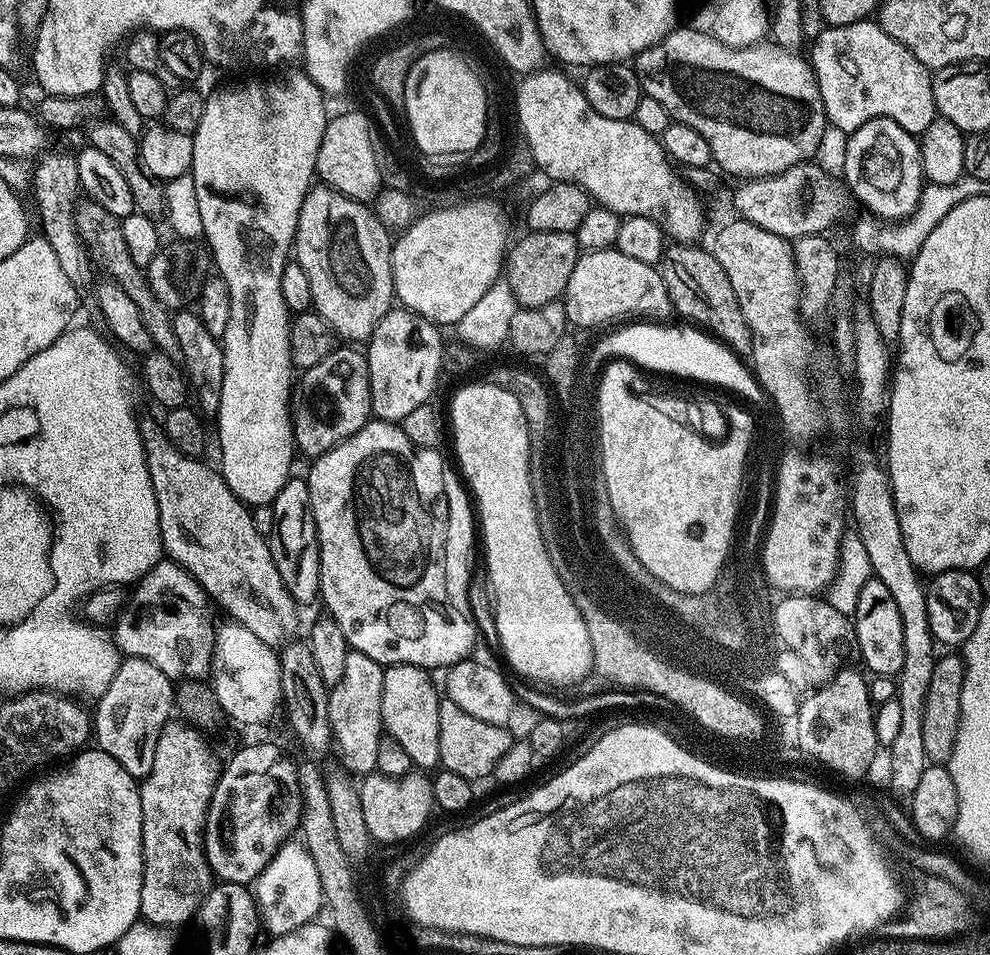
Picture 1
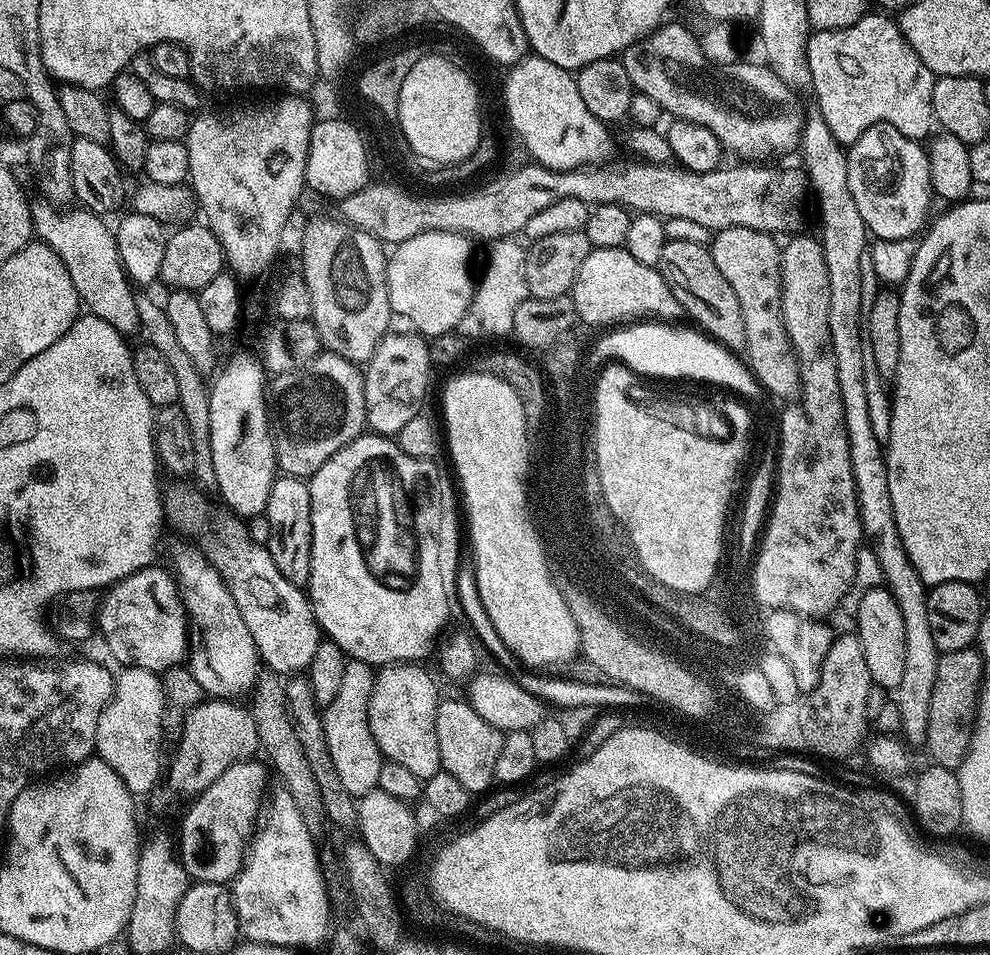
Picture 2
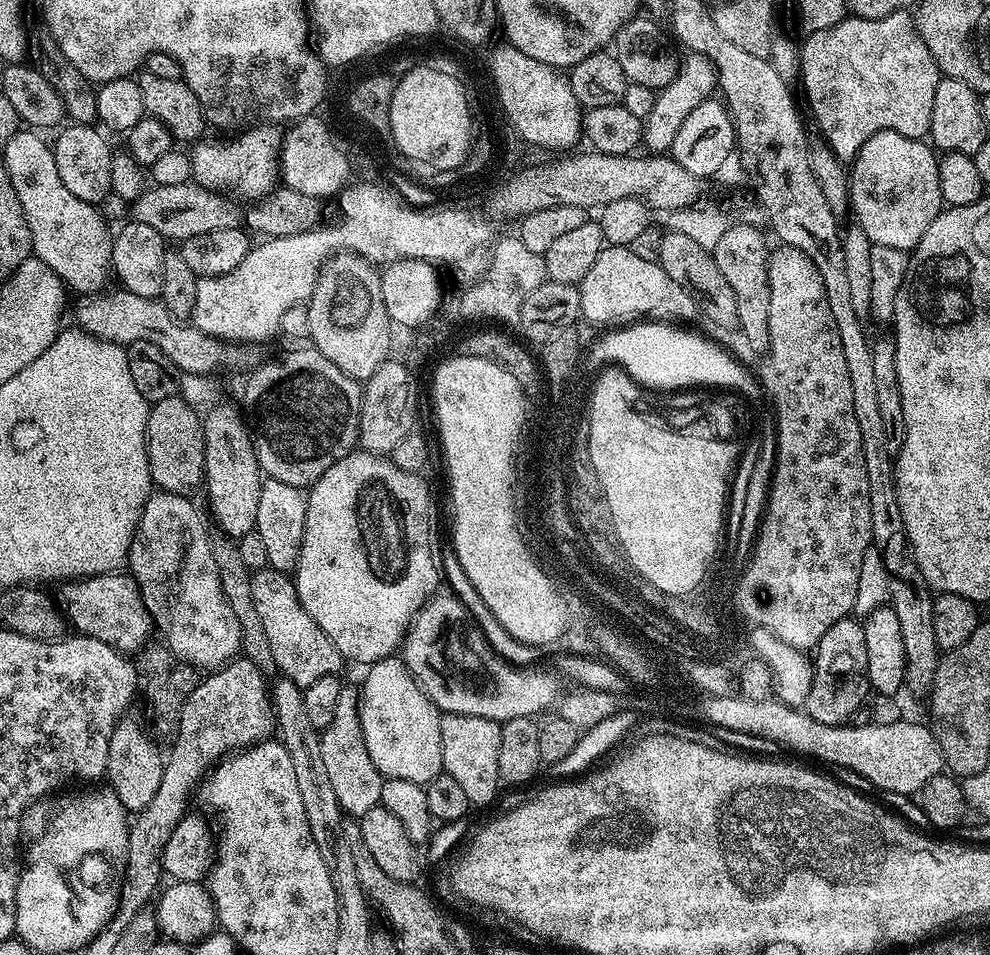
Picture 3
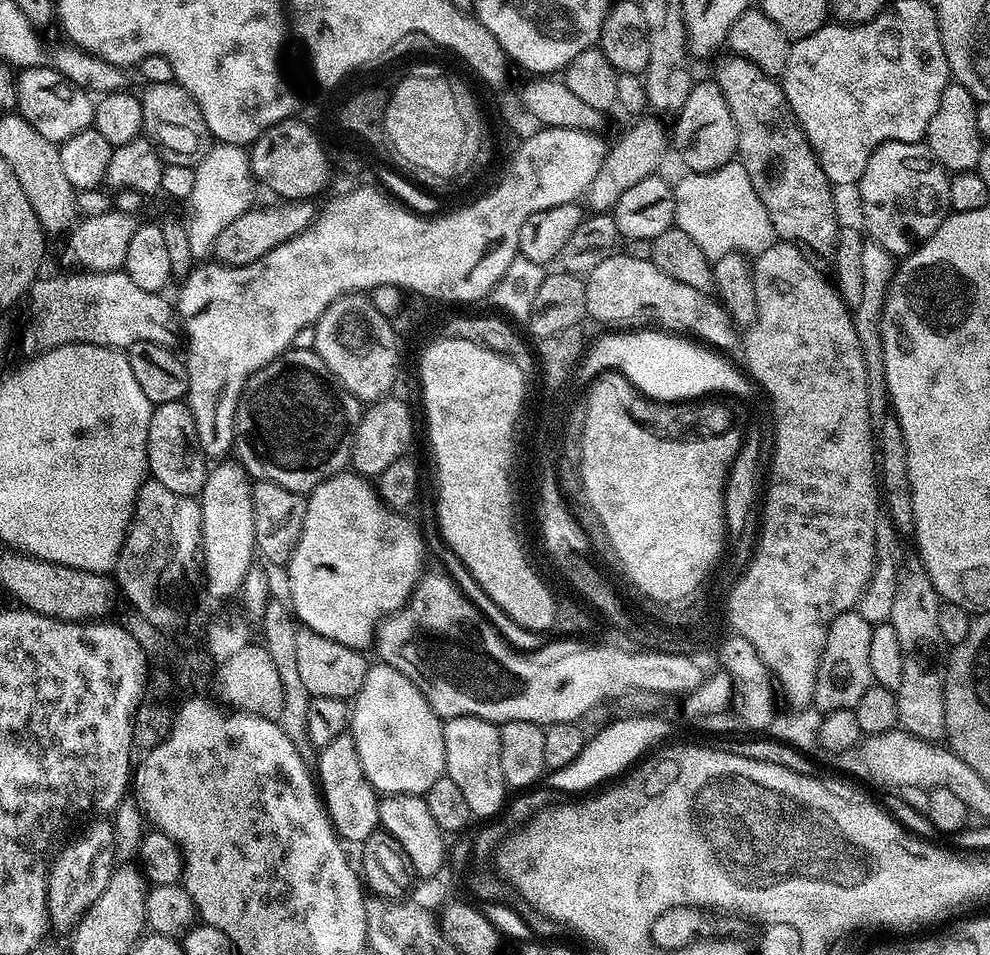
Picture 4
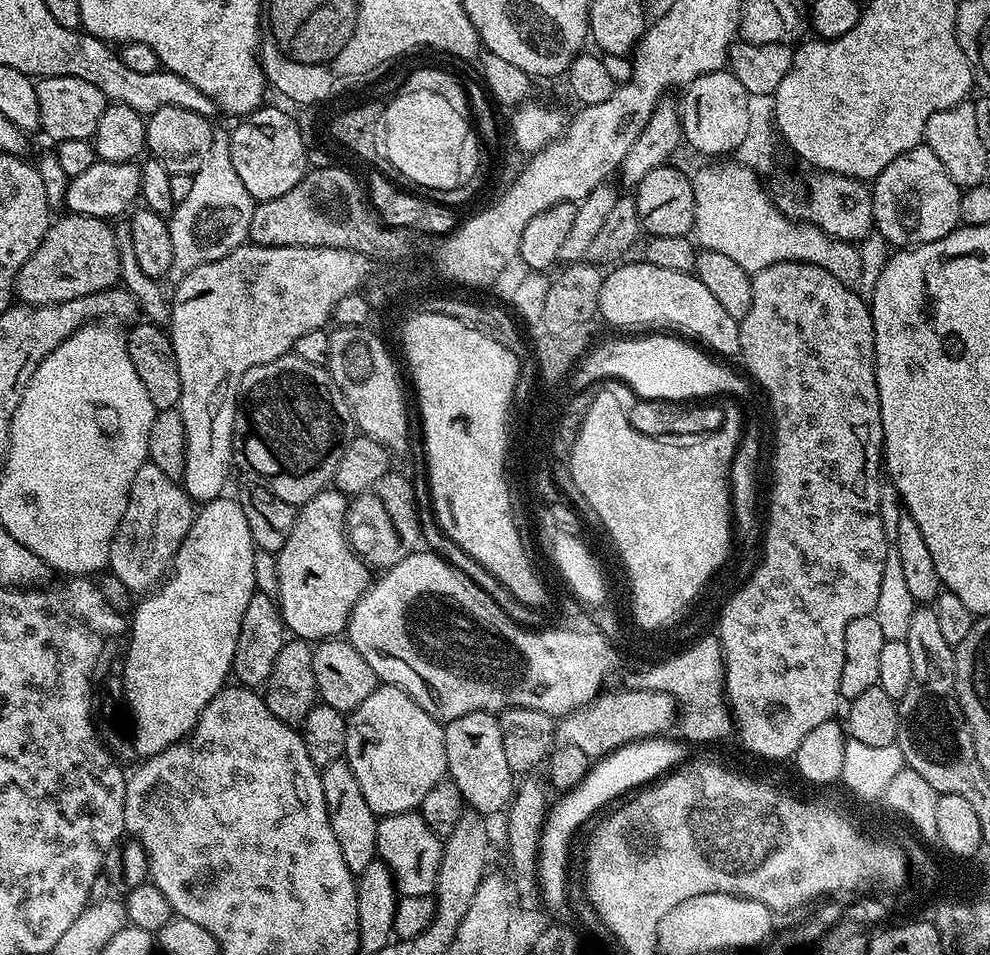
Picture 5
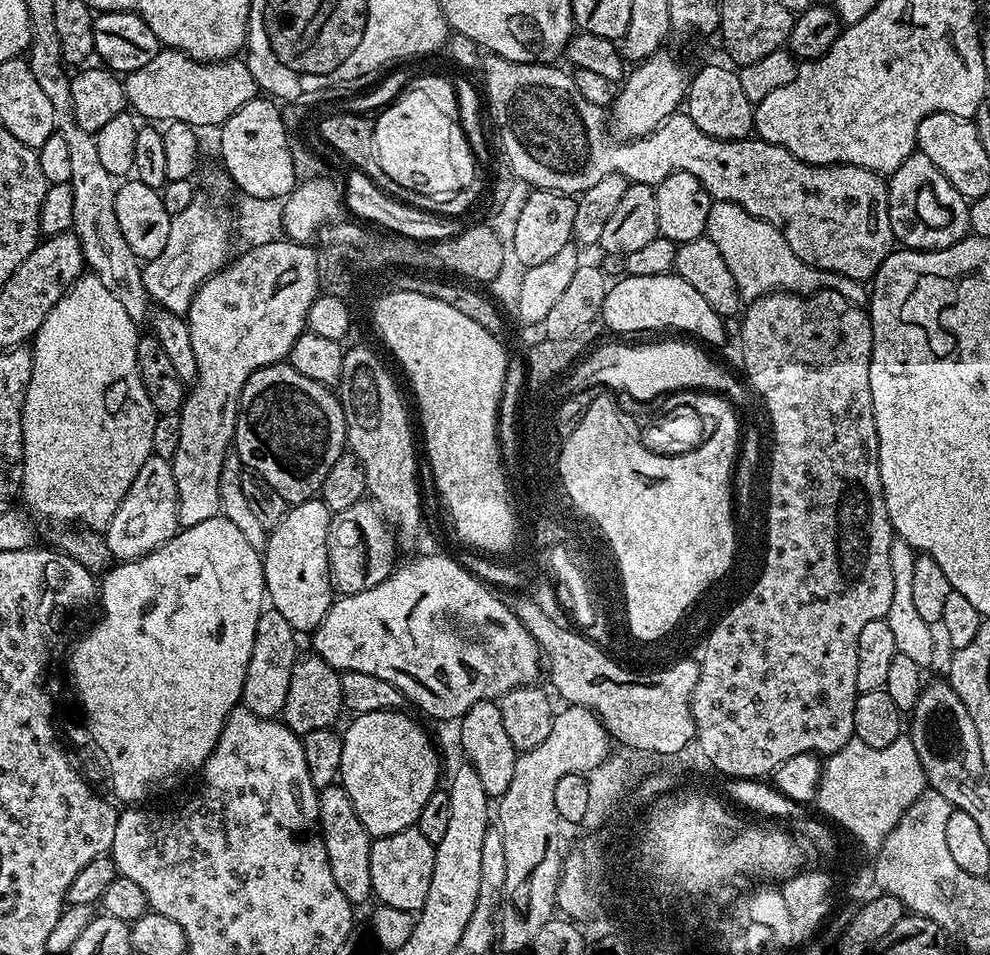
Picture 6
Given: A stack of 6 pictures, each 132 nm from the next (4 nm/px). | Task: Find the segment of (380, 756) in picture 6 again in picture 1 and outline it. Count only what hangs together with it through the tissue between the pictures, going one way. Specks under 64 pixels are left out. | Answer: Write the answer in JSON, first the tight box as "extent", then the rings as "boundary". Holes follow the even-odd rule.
{"extent":[382,664,441,770],"boundary":[[[390,664],[385,667],[382,678],[383,731],[410,754],[413,765],[420,770],[435,769],[440,764],[438,746],[438,710],[441,693],[438,684],[431,680],[429,669],[413,664]]]}

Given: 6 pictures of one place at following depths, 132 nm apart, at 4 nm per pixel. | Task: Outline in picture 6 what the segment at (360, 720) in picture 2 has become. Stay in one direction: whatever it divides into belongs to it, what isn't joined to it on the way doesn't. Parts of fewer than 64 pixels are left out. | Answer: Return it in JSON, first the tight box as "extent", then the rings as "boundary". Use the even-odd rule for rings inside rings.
{"extent":[319,783,373,906],"boundary":[[[339,783],[319,789],[320,794],[320,826],[324,837],[326,852],[330,858],[330,870],[334,874],[334,882],[338,882],[338,890],[346,894],[353,906],[360,906],[373,899],[370,882],[370,850],[373,837],[368,835],[366,826],[362,826],[362,818],[354,810],[354,802],[350,802],[350,794]]]}

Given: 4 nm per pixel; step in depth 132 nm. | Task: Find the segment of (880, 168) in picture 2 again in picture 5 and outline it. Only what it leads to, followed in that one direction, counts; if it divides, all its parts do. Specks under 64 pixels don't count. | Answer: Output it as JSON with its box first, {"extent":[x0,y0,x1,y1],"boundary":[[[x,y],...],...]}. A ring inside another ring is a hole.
{"extent":[870,143,961,250],"boundary":[[[920,143],[916,148],[906,150],[906,154],[898,154],[882,174],[878,174],[876,179],[871,181],[870,191],[872,194],[872,223],[875,231],[886,238],[890,246],[903,250],[918,244],[929,244],[938,238],[946,238],[960,224],[958,214],[958,202],[960,201],[961,189],[942,170],[942,162],[938,162],[934,150],[930,150],[925,143]]]}

